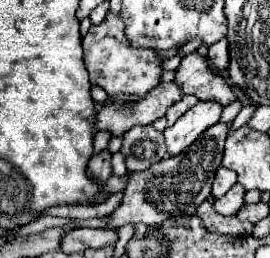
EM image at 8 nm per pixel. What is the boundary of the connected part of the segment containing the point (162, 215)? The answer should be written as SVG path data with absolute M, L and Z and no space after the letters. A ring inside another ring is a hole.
M218 122L210 126L206 132L202 132L200 138L182 156L164 160L162 168L158 162L150 166L150 170L128 174L126 188L122 190L122 202L116 206L112 214L106 216L108 230L118 230L124 224L136 224L136 222L160 224L172 216L194 214L196 206L210 198L210 186L212 186L214 170L222 162L226 134L228 134L228 124ZM166 162L168 162L168 170L166 170Z

